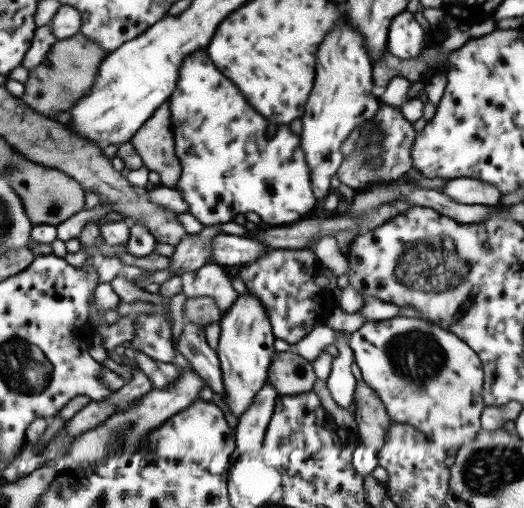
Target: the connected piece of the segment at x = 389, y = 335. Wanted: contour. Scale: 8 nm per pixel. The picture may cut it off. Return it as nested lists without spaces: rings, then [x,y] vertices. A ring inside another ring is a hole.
[[[396,317],[365,322],[352,334],[350,347],[354,351],[362,379],[366,380],[385,402],[393,423],[413,426],[444,451],[458,449],[474,440],[474,436],[481,429],[479,417],[485,406],[481,394],[483,370],[476,353],[456,334],[422,317]]]

